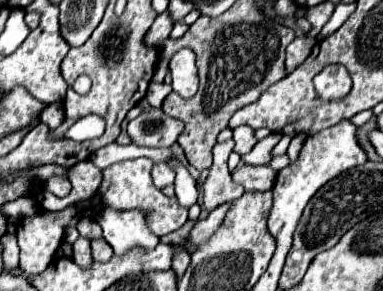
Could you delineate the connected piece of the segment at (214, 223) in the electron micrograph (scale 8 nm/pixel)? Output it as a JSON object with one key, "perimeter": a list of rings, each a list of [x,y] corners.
{"perimeter":[[[228,203],[220,205],[214,211],[210,211],[208,219],[200,219],[196,223],[196,227],[192,229],[192,245],[198,245],[200,241],[206,241],[220,227],[220,221],[224,221],[224,213],[226,211],[228,211]]]}

